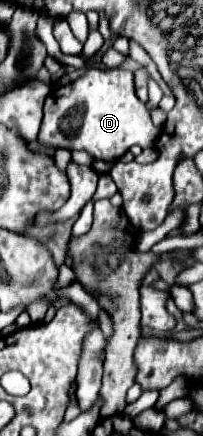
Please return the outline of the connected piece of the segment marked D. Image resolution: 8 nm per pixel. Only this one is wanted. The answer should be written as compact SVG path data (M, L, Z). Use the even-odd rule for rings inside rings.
M89 69L79 79L57 87L45 101L39 141L49 147L85 149L93 159L119 161L133 145L155 147L161 129L151 123L145 103L135 95L133 73L123 69Z

